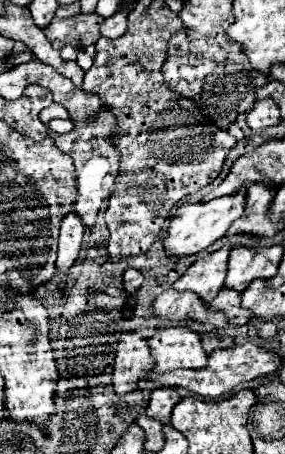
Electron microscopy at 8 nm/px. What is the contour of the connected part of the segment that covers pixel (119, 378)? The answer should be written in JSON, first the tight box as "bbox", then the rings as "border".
{"bbox":[112,331,154,395],"border":[[[122,331],[118,333],[118,343],[114,351],[114,373],[112,385],[118,395],[138,389],[138,381],[142,373],[154,367],[154,357],[150,355],[150,347],[146,339],[138,335],[138,331]]]}

